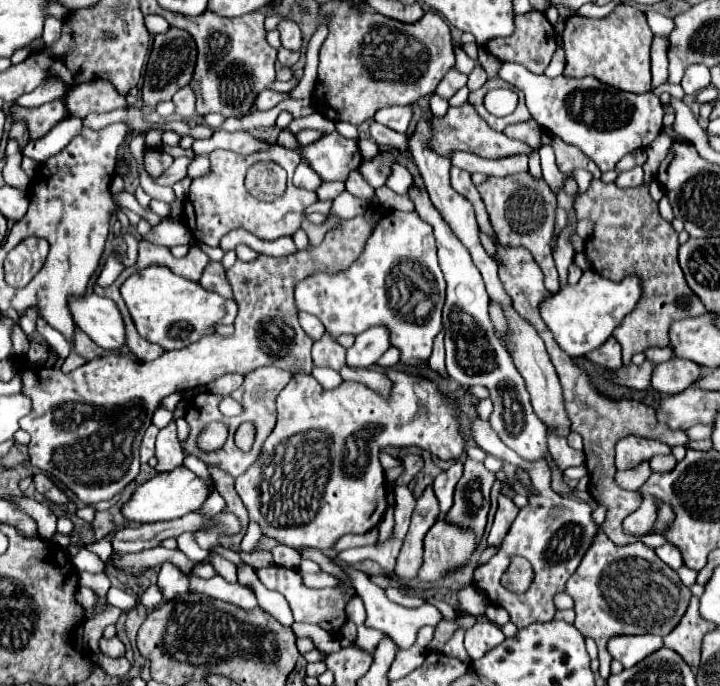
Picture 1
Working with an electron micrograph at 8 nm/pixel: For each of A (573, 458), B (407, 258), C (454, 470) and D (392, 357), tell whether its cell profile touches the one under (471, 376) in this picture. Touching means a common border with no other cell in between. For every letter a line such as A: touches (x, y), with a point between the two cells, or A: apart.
A: touches (547, 441)
B: touches (438, 263)
C: apart
D: apart

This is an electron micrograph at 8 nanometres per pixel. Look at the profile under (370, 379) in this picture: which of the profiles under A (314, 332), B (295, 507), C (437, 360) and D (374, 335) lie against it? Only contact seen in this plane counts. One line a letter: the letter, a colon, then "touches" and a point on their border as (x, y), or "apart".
A: apart
B: touches (371, 387)
C: apart
D: touches (358, 367)

